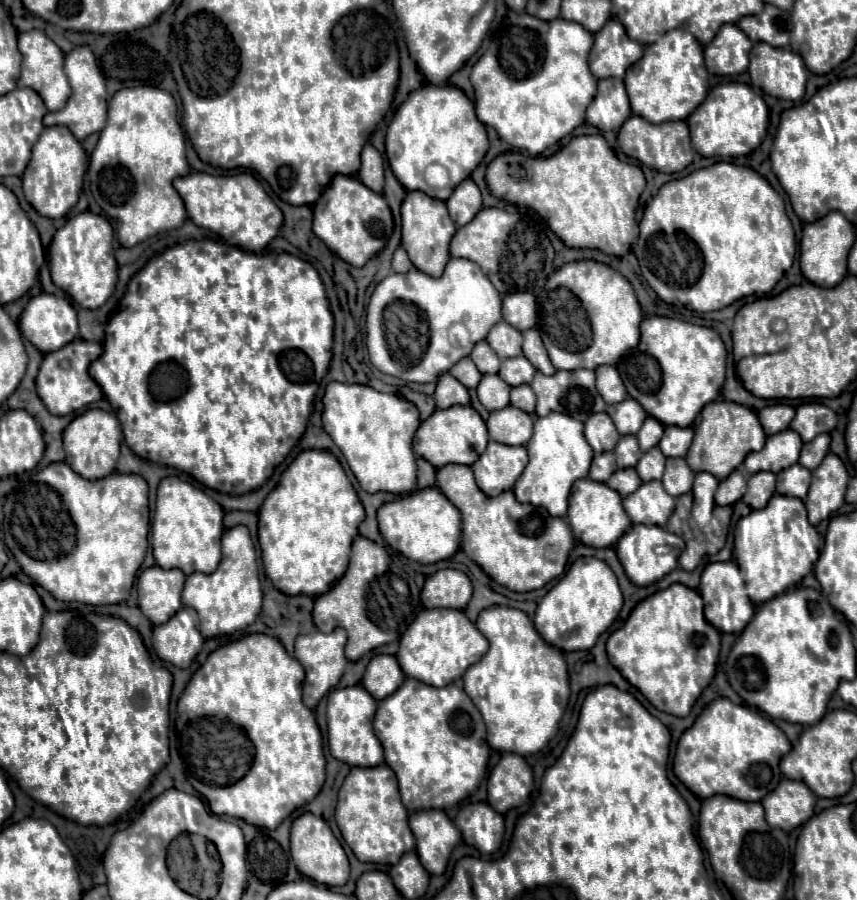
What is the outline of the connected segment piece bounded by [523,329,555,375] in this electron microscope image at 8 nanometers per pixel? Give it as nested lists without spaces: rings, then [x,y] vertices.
[[[527,329],[523,331],[523,355],[531,361],[531,365],[545,375],[555,373],[555,367],[551,365],[551,359],[547,355],[547,349],[539,337],[537,329]]]

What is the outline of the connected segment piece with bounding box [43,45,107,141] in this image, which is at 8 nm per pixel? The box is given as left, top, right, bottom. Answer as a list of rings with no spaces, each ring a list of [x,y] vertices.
[[[87,45],[75,47],[71,53],[65,55],[65,73],[71,83],[71,97],[67,99],[67,105],[59,111],[51,111],[43,117],[45,125],[65,125],[79,141],[87,135],[101,131],[105,117],[107,117],[107,89],[103,83],[103,75],[95,63],[95,57]]]

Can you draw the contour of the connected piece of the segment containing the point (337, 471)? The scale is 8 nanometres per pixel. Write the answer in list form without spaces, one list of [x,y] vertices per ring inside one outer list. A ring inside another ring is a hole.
[[[327,451],[299,453],[259,509],[259,545],[267,577],[287,595],[327,593],[347,569],[351,543],[363,519],[363,505],[339,461]]]

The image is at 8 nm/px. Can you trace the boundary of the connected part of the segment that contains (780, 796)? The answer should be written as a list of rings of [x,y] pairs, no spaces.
[[[781,779],[779,787],[775,787],[775,791],[771,791],[761,803],[765,807],[767,823],[789,833],[813,815],[815,795],[805,783]]]

